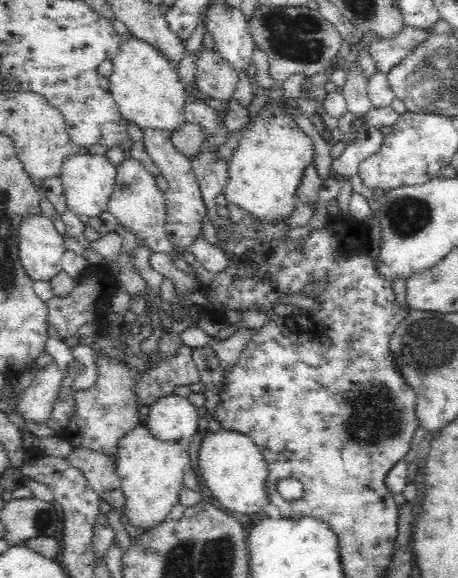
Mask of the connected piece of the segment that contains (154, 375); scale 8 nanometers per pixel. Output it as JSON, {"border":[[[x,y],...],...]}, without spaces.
{"border":[[[184,345],[171,363],[161,361],[159,369],[141,375],[139,387],[136,387],[135,381],[135,395],[141,403],[153,405],[159,398],[173,394],[177,385],[193,385],[199,382],[201,378],[194,363],[193,347]]]}

